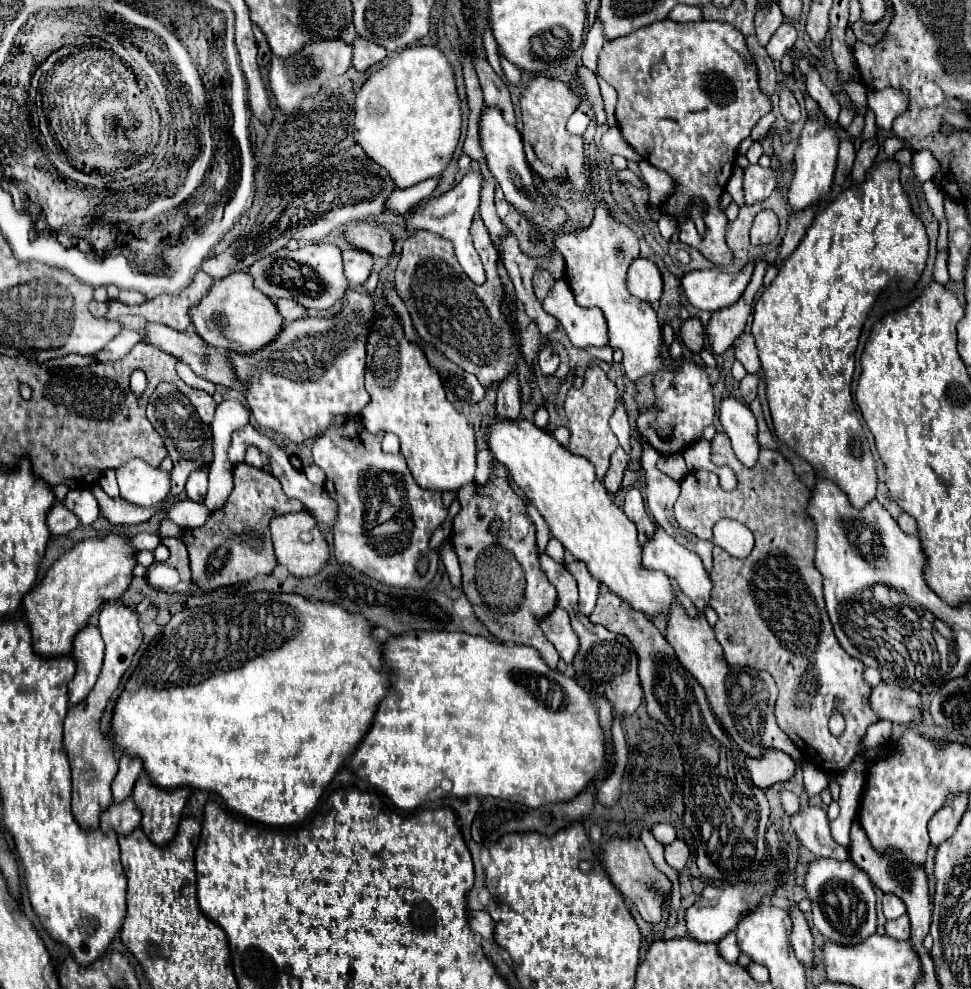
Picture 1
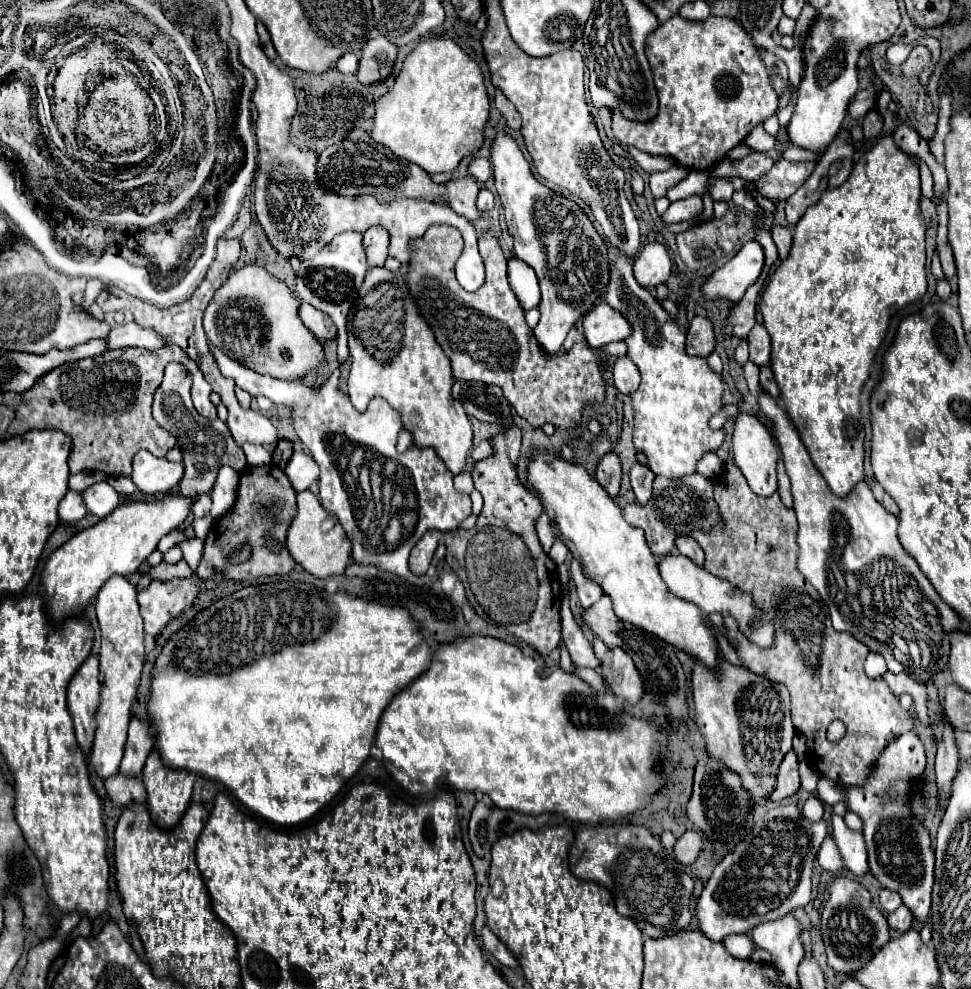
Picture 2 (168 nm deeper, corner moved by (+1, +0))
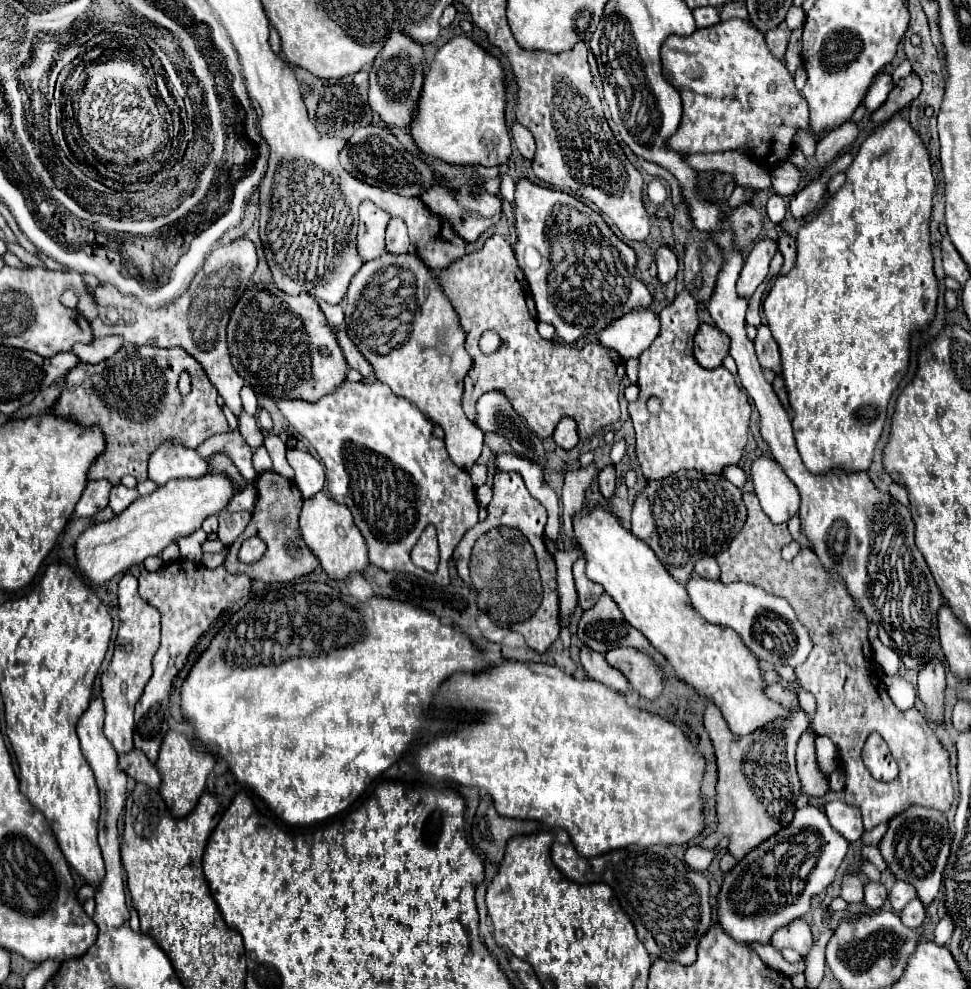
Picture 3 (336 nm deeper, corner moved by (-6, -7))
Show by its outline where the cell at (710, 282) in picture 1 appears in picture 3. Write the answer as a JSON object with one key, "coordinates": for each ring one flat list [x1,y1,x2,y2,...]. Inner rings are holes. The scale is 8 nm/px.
{"coordinates":[[762,240,752,248,736,284,738,294,742,298,750,298,750,294,754,294,754,290,764,282,774,252,776,252,776,244,772,240]]}

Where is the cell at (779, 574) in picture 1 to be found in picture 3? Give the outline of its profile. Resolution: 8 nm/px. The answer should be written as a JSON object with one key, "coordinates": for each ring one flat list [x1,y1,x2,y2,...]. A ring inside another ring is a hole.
{"coordinates":[[742,494,742,500,748,510,746,522,730,548,716,556,722,570,720,580,724,584,758,584,768,594,786,598,786,602,790,602,798,614,802,626,806,626,814,644,812,652,802,668,794,668,794,682,788,682,778,674,778,684,794,694,798,694,798,690,814,694,818,702,814,730,816,734,828,736,838,748,838,766,846,776,846,802,860,808,866,830,888,822,910,804,946,812,954,800,948,752,936,738,934,728,916,708,900,710,890,700,882,680,874,672,872,648,866,638,866,618,858,614,842,582,830,578,822,570,820,560,808,548,802,548,794,560,784,560,782,548,794,540,788,532,788,526,772,524,770,518,762,512,756,494],[872,732,878,732,884,738,894,760,898,762,900,774,892,782,874,780,860,758,862,746]]}

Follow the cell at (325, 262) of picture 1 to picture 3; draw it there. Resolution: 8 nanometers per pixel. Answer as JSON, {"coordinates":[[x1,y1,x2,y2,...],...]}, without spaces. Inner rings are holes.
{"coordinates":[[366,200,360,204,358,218,358,236,356,236,356,252,362,262,372,262,384,252,384,230,390,216,374,202]]}

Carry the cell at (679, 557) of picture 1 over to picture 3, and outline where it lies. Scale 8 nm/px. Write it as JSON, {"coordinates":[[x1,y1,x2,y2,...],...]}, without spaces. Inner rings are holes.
{"coordinates":[[692,576,684,584,684,588,688,592,690,604,704,620,708,620,710,624,734,628,756,658,770,662,774,668,778,666,795,668,806,661,812,642,806,630,796,620,786,600,776,598,754,584,746,582,722,584,720,580,706,580,698,576]]}

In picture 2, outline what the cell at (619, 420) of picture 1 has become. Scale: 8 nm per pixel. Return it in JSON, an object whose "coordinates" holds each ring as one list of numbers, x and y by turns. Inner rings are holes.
{"coordinates":[[619,357,613,367,614,385,622,391,634,391,639,387,639,371,627,357]]}

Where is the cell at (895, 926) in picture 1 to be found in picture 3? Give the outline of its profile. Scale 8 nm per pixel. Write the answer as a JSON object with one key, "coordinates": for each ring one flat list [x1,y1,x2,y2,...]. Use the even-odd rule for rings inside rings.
{"coordinates":[[914,898,900,914,902,922,908,926,908,928,920,928,924,918,926,918,926,908,922,908,922,904,918,902,918,898]]}

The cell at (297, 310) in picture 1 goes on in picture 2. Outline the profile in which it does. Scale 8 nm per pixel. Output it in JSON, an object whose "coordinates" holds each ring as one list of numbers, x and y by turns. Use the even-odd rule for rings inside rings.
{"coordinates":[[303,301,299,307,299,317,317,335,319,341,333,341,337,337,337,327,331,321,331,317,327,313,315,309,313,305]]}

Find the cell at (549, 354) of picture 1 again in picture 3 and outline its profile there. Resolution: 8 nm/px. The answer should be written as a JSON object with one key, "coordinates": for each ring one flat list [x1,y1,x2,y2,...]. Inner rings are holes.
{"coordinates":[[520,176,516,182,514,216,516,216,514,254,518,254,518,266,522,268,528,280,532,298,536,302,538,318,556,328,558,340,572,344,586,332,598,334,608,324,618,320,622,314,640,306,650,306,654,302,650,290,634,276,636,252,622,240,618,240,610,230,610,226,604,222,604,218,598,212,584,206,578,198,550,188,542,188,530,182,526,176]]}

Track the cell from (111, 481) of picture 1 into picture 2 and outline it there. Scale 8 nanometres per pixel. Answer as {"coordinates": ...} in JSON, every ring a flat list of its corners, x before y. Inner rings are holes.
{"coordinates":[[111,477,109,479,109,483,111,483,111,487,115,487,121,495,133,495,133,493,137,493,137,487,135,487,135,483,129,479,129,477]]}

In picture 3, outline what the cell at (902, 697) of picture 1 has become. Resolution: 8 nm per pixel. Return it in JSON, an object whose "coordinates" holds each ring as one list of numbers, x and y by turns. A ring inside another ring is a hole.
{"coordinates":[[876,640,872,644,872,650,874,650,874,660,882,666,886,676,900,676,900,656,892,648,888,648,880,640]]}

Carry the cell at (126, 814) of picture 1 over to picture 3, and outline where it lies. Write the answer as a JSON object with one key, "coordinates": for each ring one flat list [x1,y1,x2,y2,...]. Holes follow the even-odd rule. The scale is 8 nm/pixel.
{"coordinates":[[132,750,126,756,122,756,118,760,118,766,126,776,134,778,136,782,140,782,144,786,150,786,152,790,158,790,160,774,158,774,156,766,150,764,148,758,140,750]]}

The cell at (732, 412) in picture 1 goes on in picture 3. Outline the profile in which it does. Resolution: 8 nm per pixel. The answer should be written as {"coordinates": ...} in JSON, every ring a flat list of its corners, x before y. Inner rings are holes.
{"coordinates":[[770,452,760,454,752,462,752,484,762,510,774,524,788,522,800,508,796,486,786,478,784,470,774,462]]}

